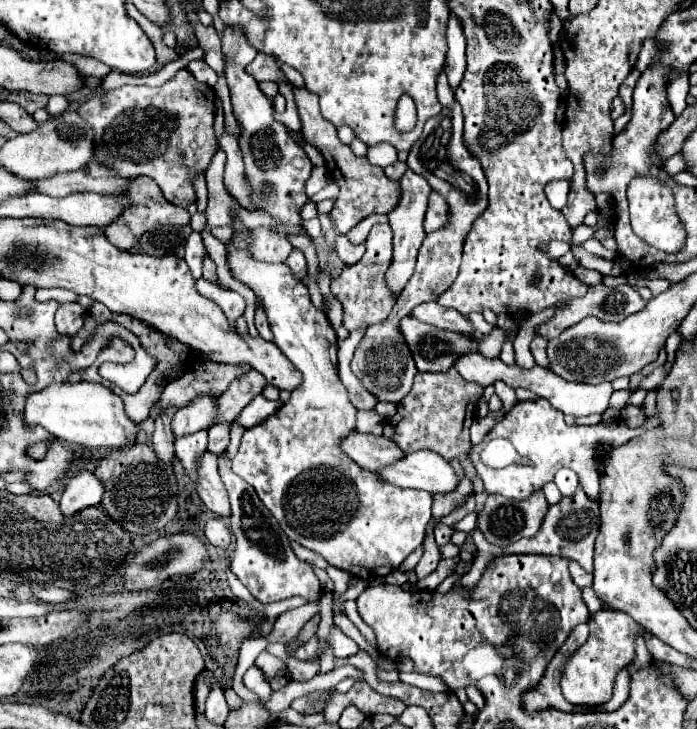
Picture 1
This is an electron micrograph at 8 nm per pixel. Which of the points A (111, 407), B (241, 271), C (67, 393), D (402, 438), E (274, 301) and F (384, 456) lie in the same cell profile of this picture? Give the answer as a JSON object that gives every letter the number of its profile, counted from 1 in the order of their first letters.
{"A":1,"B":2,"C":1,"D":3,"E":2,"F":4}

